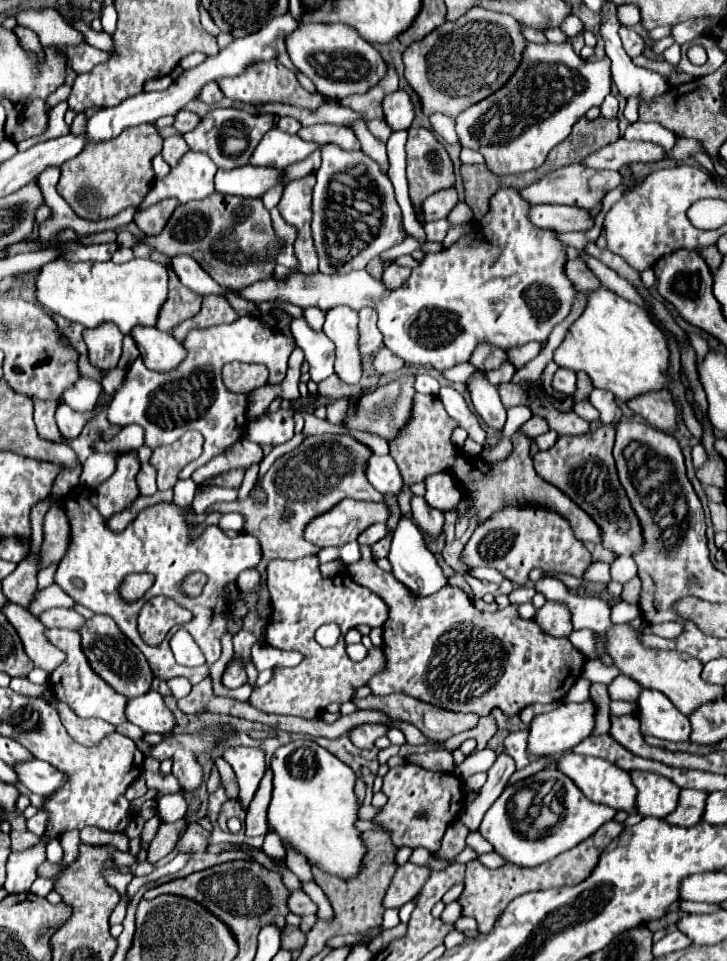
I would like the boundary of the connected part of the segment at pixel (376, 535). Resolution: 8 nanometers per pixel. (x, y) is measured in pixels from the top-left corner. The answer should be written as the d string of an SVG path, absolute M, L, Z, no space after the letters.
M374 524L358 536L358 544L360 546L370 546L370 544L376 544L378 540L386 538L388 534L390 534L390 528L386 524Z

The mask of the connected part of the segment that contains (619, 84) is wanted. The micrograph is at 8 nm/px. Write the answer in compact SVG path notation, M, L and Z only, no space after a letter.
M608 2L602 12L604 20L600 36L606 42L606 56L612 60L612 80L620 96L624 96L626 100L638 98L640 104L656 102L656 98L668 90L668 84L664 82L664 78L660 78L660 74L636 66L626 56L622 42L618 38L620 22L616 18L616 4Z

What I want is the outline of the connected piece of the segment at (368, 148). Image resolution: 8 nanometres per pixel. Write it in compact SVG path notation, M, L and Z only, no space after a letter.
M358 122L358 126L354 126L352 130L354 130L354 134L358 136L358 140L360 140L360 144L362 144L362 152L364 152L366 156L370 156L372 160L378 162L382 174L388 174L390 162L388 162L388 156L386 156L386 144L382 144L380 140L376 140L376 138L370 134L366 122Z

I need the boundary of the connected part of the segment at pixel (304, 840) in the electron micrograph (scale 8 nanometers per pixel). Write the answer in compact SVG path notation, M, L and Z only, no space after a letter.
M308 738L280 746L270 760L270 768L274 772L274 790L267 819L282 838L282 846L304 854L312 868L326 874L342 880L358 878L368 848L356 828L360 802L354 794L354 770Z

